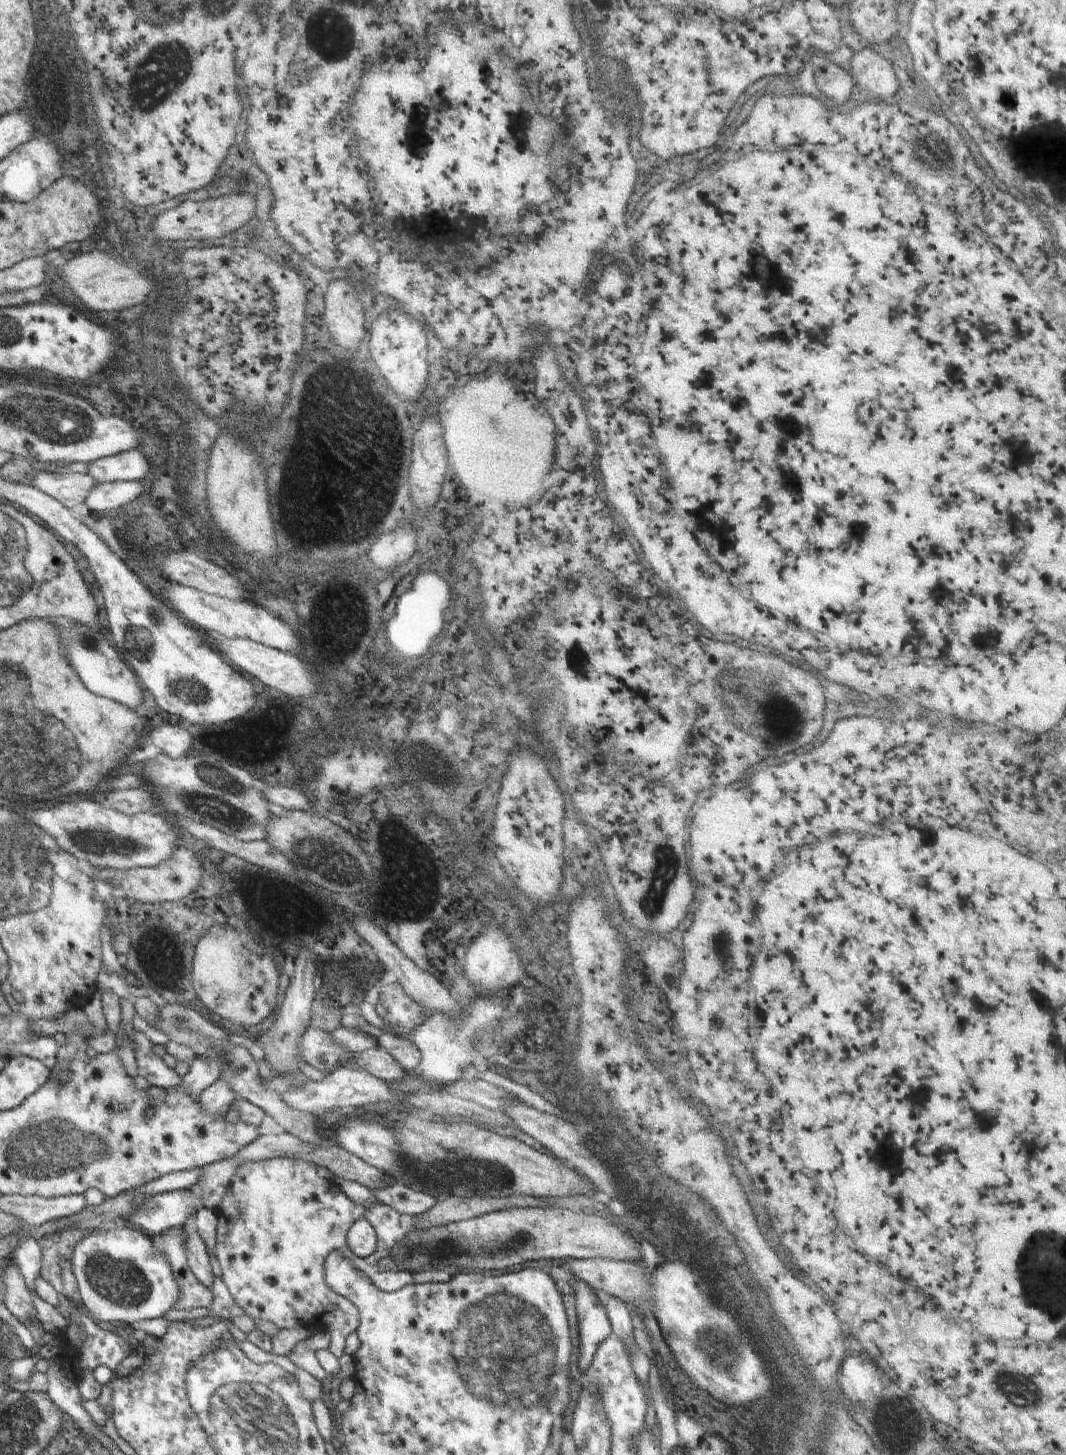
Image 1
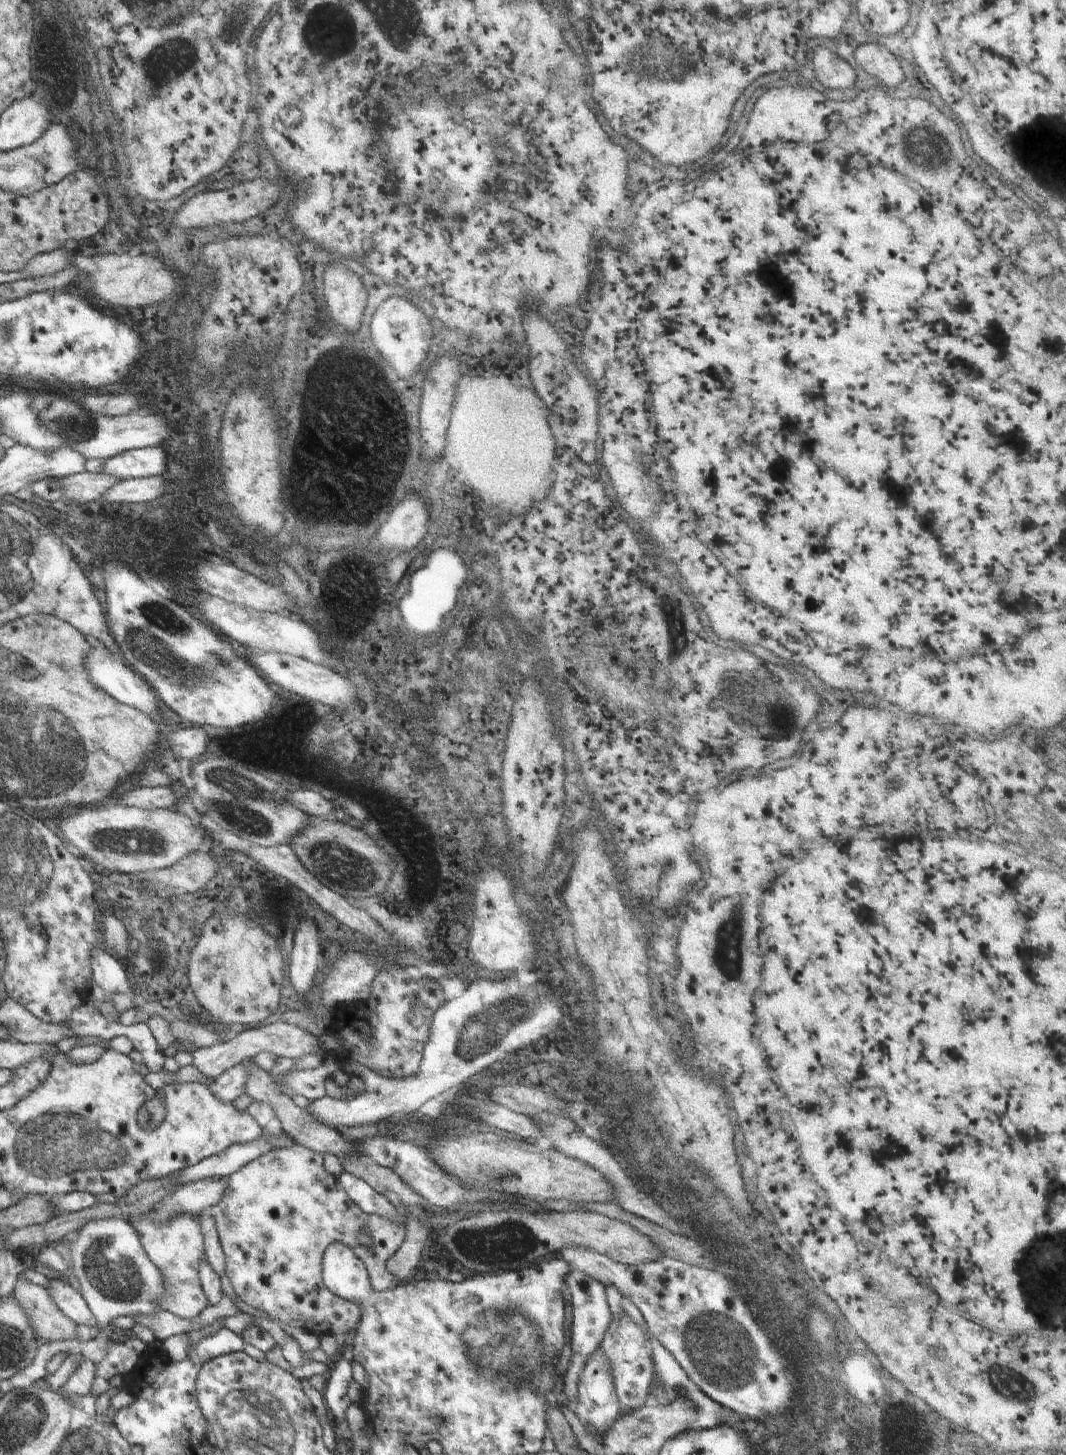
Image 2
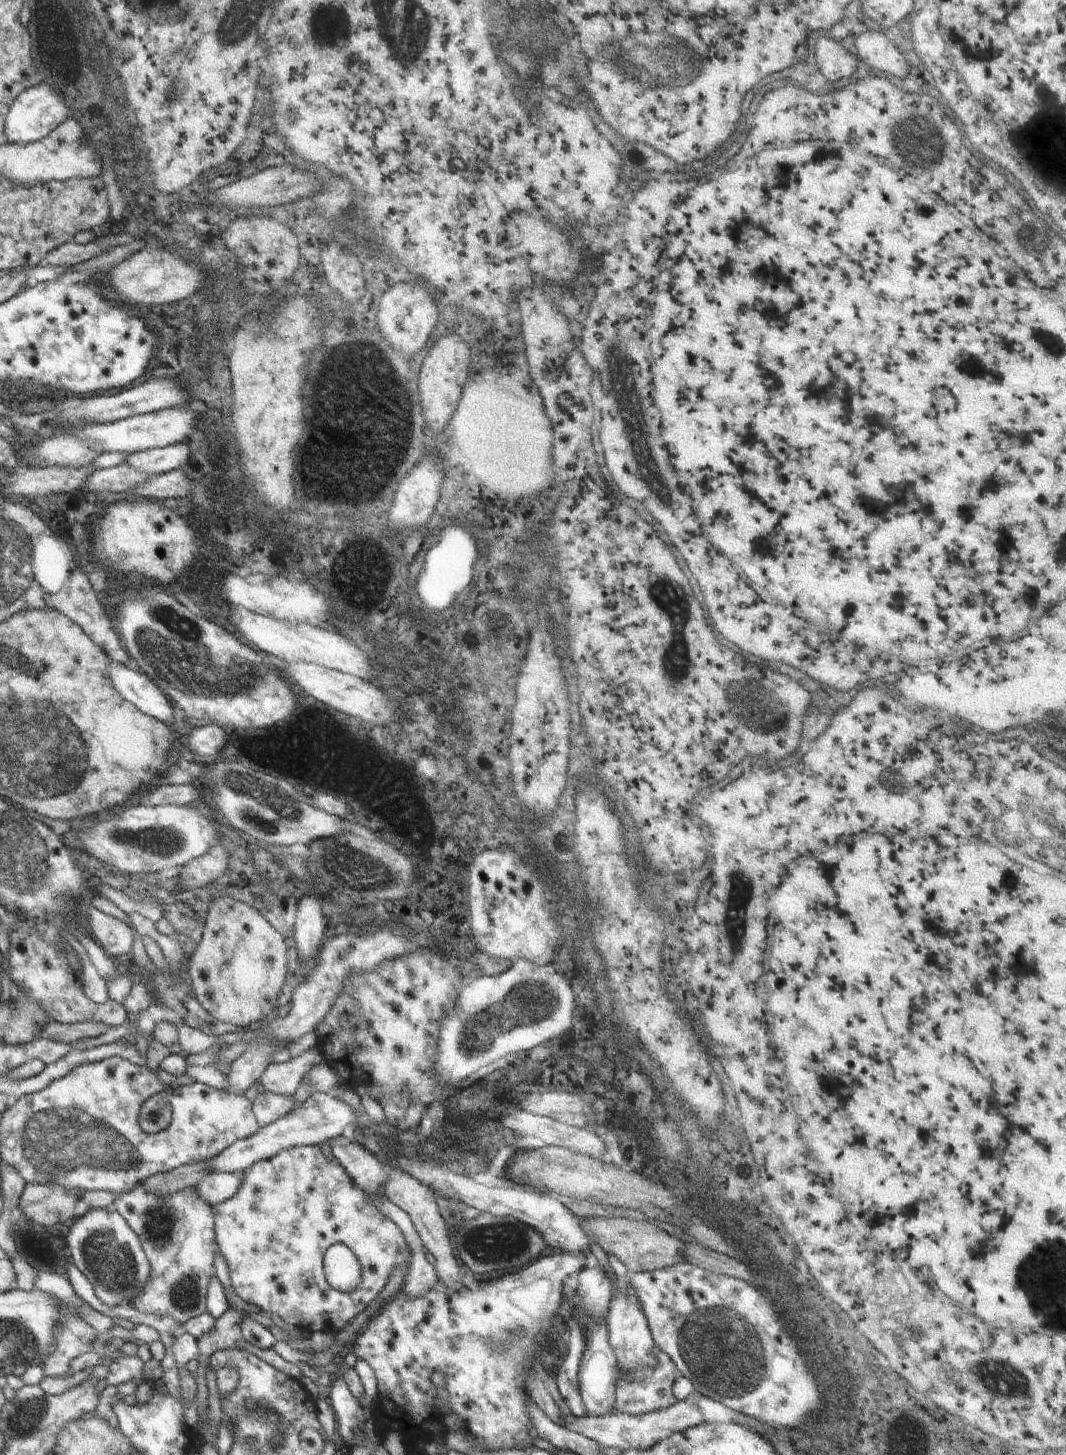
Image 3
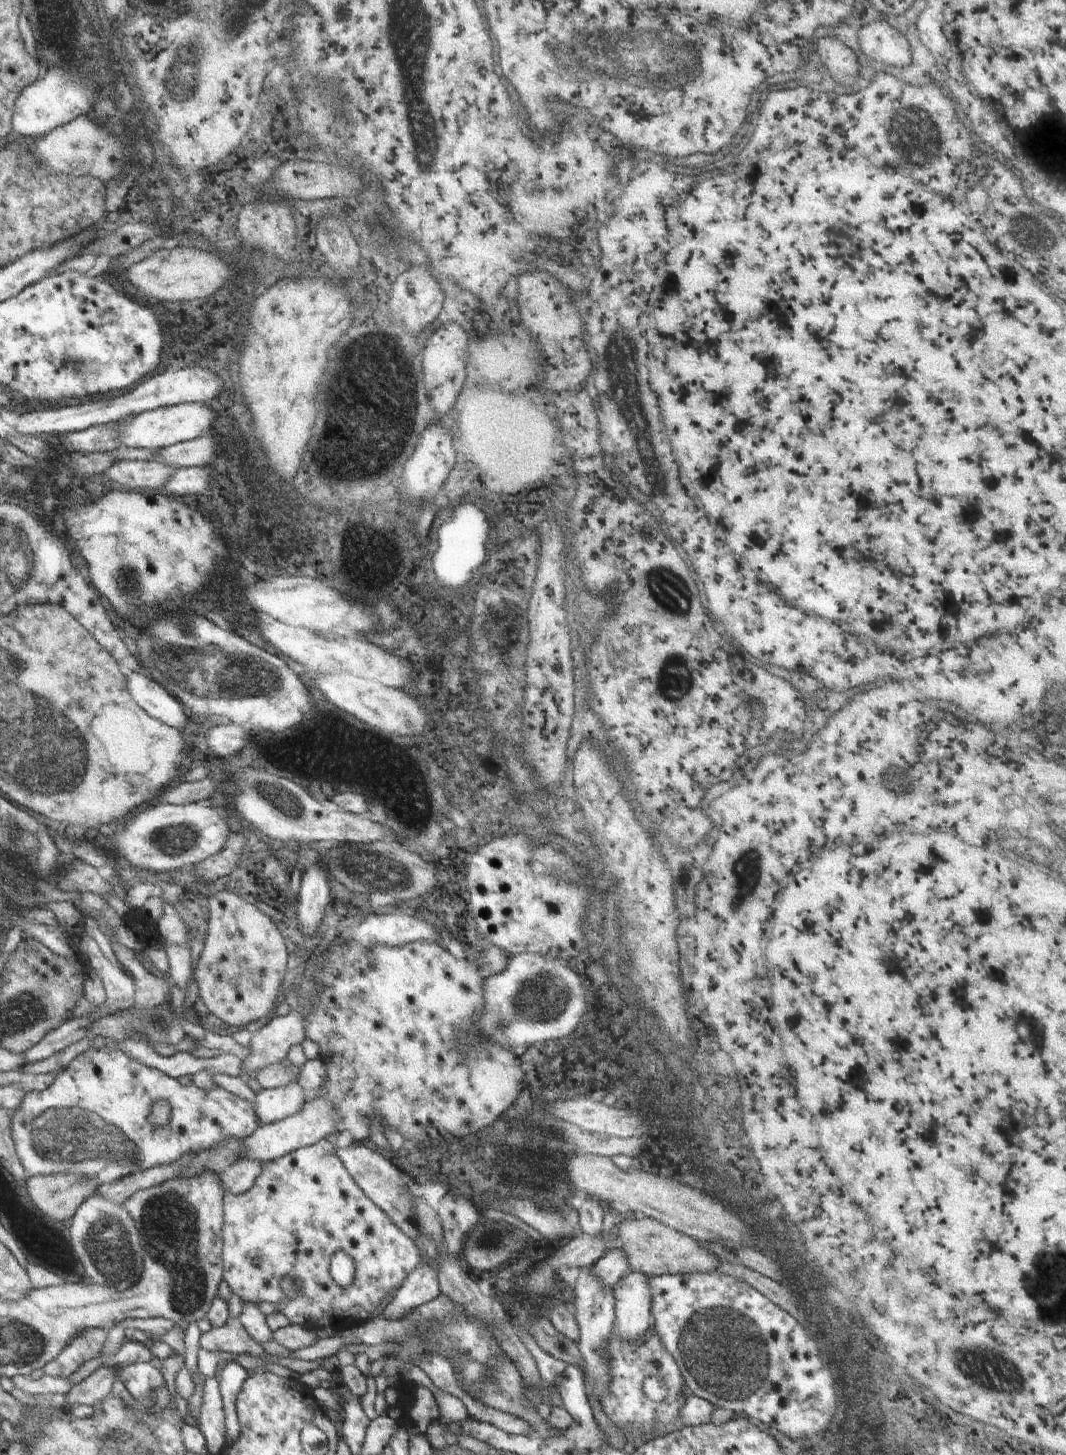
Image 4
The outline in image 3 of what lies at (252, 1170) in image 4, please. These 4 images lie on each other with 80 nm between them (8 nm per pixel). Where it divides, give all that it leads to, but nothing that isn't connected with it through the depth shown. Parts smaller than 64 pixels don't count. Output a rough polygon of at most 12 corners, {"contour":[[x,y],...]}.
{"contour":[[242,1172],[211,1173],[194,1184],[198,1198],[216,1206],[242,1186]]}

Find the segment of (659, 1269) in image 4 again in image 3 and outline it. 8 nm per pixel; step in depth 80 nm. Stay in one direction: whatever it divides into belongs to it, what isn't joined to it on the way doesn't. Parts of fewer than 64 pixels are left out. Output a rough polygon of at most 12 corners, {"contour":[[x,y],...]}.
{"contour":[[580,1218],[630,1272],[686,1263],[684,1241],[654,1222]]}

